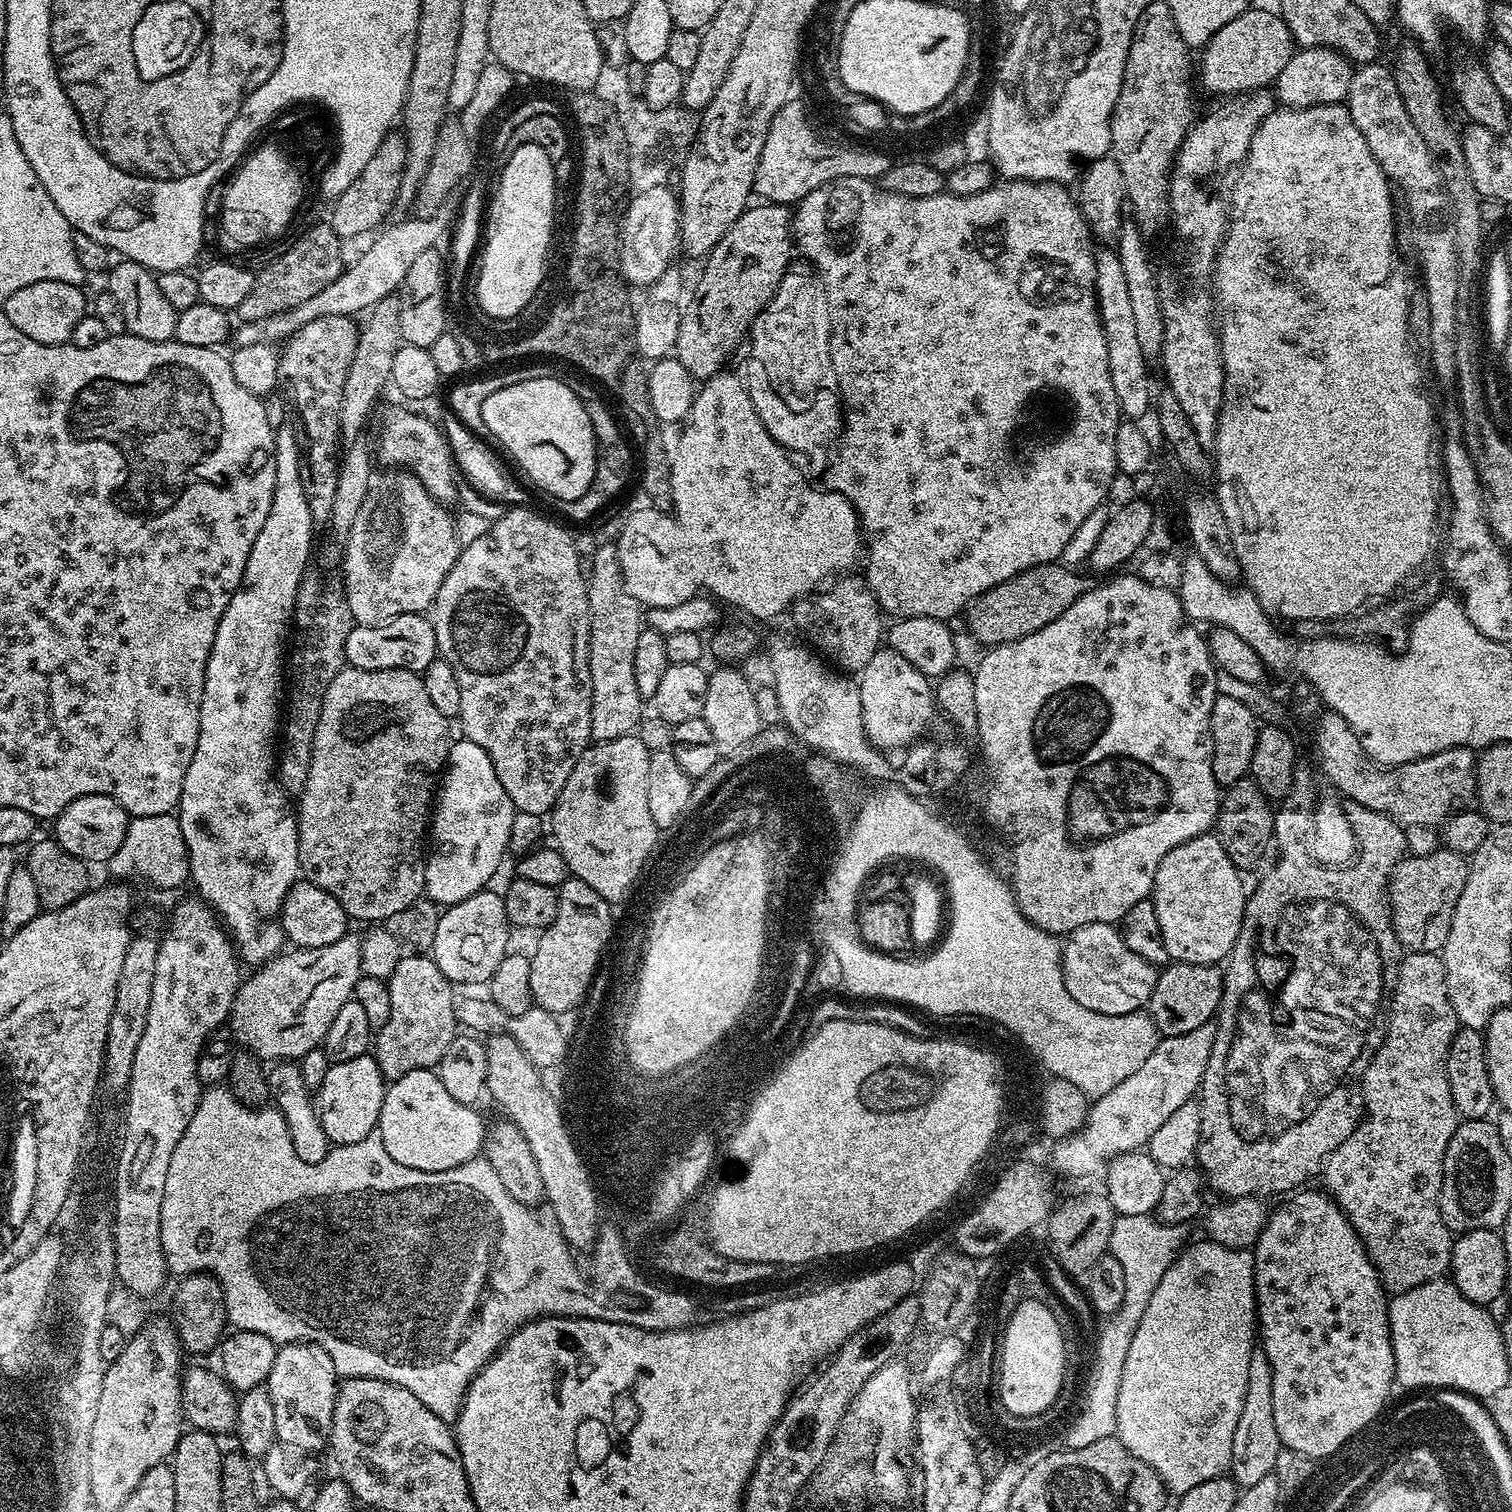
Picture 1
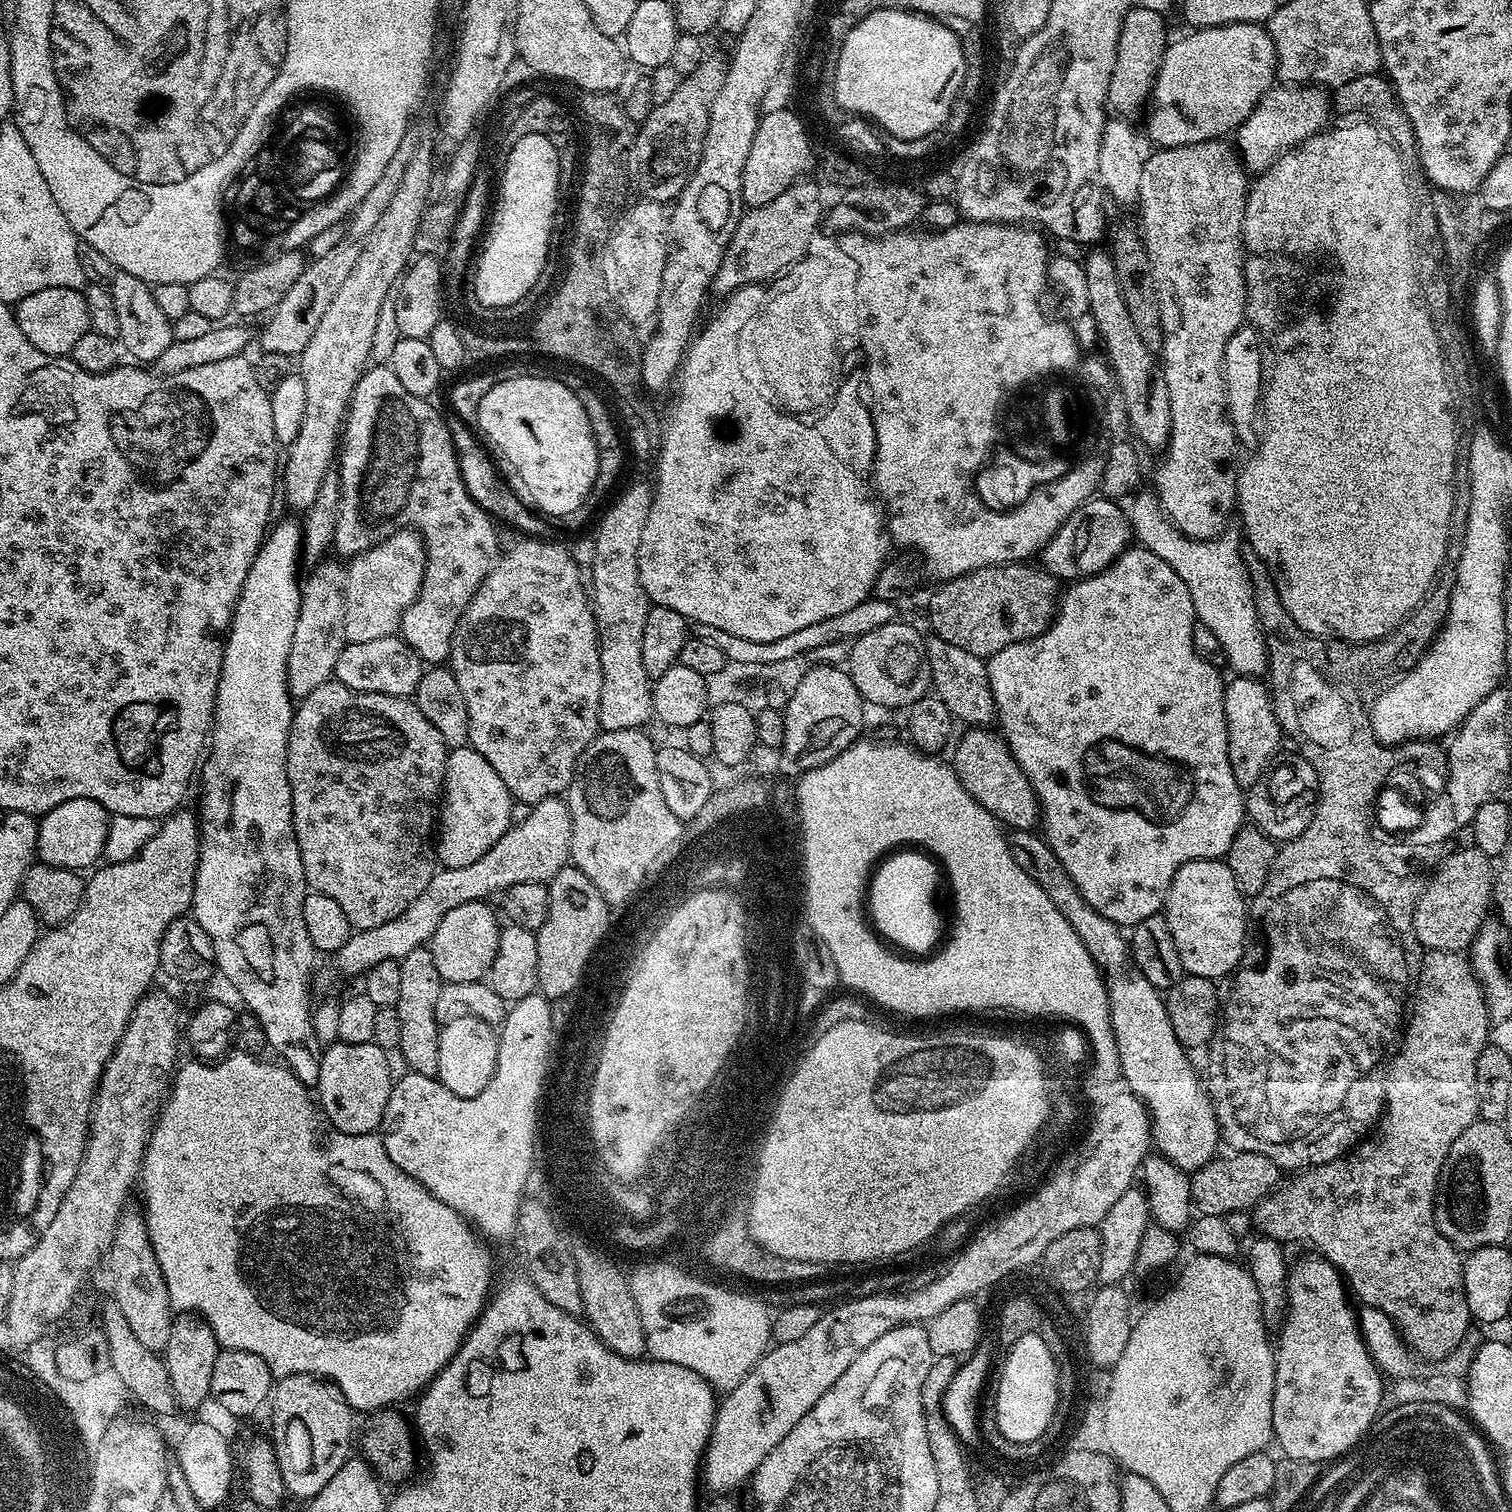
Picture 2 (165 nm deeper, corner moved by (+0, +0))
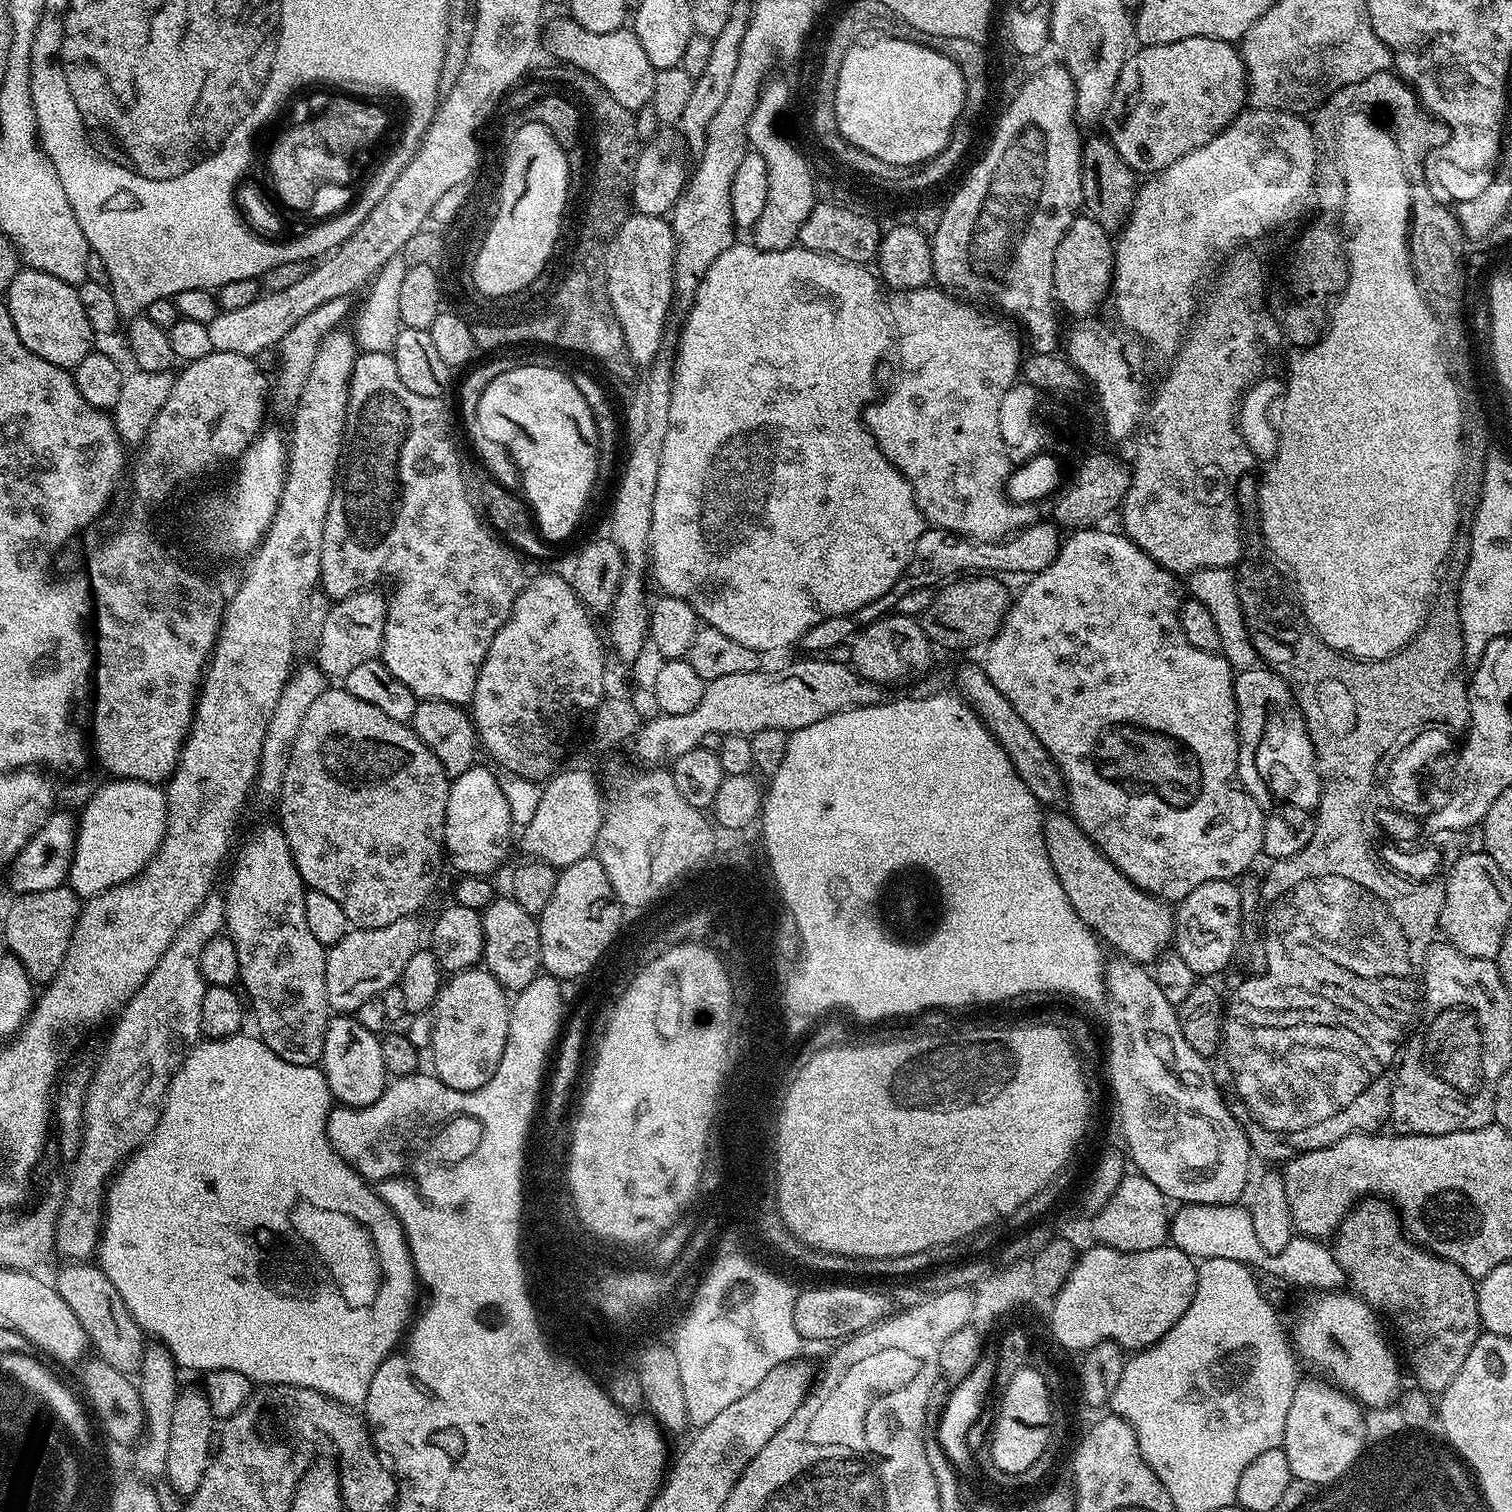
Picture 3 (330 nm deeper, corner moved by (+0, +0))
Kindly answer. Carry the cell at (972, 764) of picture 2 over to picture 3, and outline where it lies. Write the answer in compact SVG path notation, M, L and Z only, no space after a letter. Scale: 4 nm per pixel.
M1052 810L1045 815L1044 837L1050 866L1054 866L1054 874L1058 874L1058 882L1062 882L1066 898L1070 898L1070 906L1074 906L1087 928L1109 949L1117 948L1119 955L1136 964L1148 966L1159 960L1174 940L1173 909L1160 897L1134 887L1067 811Z

